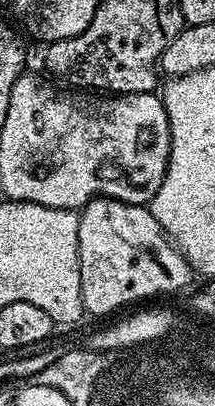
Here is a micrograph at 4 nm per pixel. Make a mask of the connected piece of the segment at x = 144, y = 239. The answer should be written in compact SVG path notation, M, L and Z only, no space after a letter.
M96 196L83 205L77 226L77 250L81 266L81 298L83 311L95 316L107 316L126 304L159 296L162 292L175 292L183 288L193 277L193 269L179 253L171 239L163 233L163 227L153 218L150 207L141 204L126 204L111 200L108 196Z

